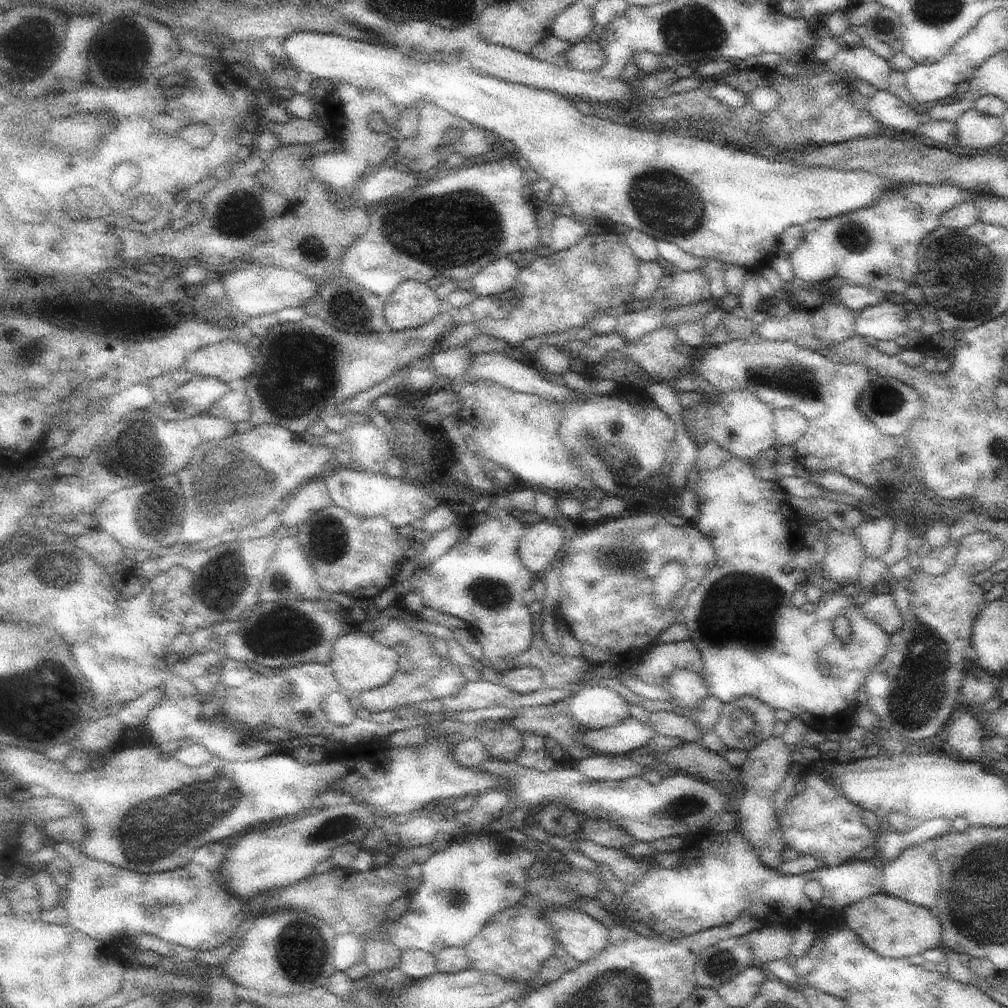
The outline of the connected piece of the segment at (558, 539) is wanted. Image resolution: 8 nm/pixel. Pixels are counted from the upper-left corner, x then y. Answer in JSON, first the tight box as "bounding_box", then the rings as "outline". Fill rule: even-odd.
{"bounding_box":[519,519,568,578],"outline":[[[540,519],[520,537],[519,555],[524,566],[540,578],[567,543],[568,536],[560,520]]]}

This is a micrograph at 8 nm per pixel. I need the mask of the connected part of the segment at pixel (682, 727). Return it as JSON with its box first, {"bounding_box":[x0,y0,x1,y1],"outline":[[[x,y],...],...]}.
{"bounding_box":[649,711,700,743],"outline":[[[673,711],[651,712],[649,722],[658,734],[676,736],[686,743],[692,742],[694,736],[700,734],[694,720]]]}

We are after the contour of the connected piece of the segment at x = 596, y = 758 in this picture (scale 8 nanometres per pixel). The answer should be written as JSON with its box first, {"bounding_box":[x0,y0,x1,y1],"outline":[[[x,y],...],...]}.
{"bounding_box":[576,754,643,781],"outline":[[[596,754],[580,759],[576,768],[590,780],[597,781],[624,780],[643,770],[640,764],[632,762],[626,755]]]}

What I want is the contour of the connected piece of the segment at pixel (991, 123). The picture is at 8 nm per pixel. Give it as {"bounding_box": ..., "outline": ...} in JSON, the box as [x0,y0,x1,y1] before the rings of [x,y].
{"bounding_box":[956,107,1004,150],"outline":[[[976,107],[968,109],[956,123],[959,146],[982,150],[994,148],[1004,138],[1004,123],[1001,117],[980,113]]]}

